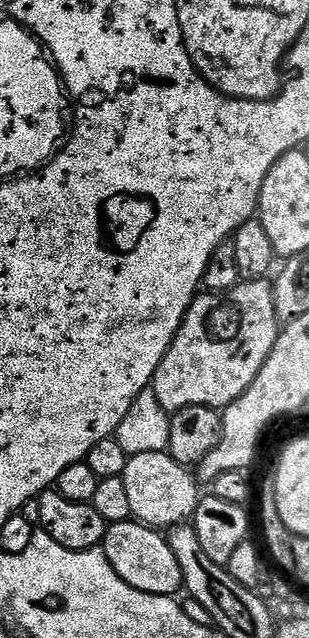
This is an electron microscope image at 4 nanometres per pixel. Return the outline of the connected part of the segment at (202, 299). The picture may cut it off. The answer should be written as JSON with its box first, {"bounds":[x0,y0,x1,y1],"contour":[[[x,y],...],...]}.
{"bounds":[152,279,280,415],"contour":[[[246,279],[226,292],[199,292],[198,296],[194,298],[194,301],[188,307],[188,311],[182,320],[182,325],[178,328],[178,334],[172,339],[172,343],[168,347],[168,351],[160,363],[160,367],[156,367],[156,375],[152,382],[152,388],[156,399],[160,399],[160,407],[164,407],[166,412],[171,415],[178,413],[184,407],[192,407],[193,405],[212,407],[219,411],[225,410],[226,406],[231,405],[236,398],[240,395],[244,395],[244,391],[248,391],[248,387],[256,379],[260,367],[264,367],[264,363],[268,359],[268,355],[272,351],[272,347],[276,343],[280,332],[280,325],[278,326],[278,324],[280,324],[280,318],[274,306],[274,286],[269,280]]]}

